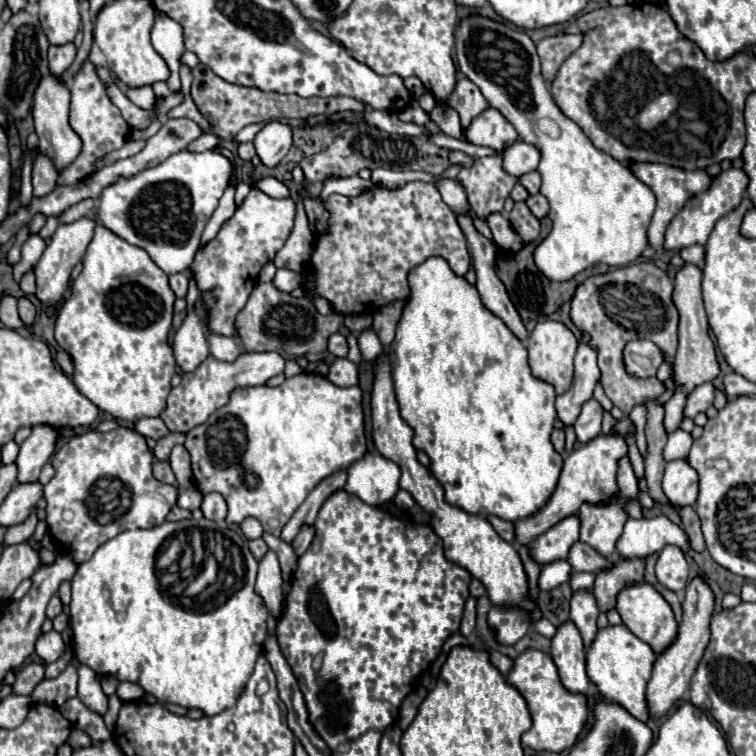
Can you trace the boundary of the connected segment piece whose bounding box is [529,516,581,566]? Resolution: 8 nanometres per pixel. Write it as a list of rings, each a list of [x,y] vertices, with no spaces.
[[[569,516],[569,520],[561,520],[561,524],[555,524],[549,532],[541,534],[533,544],[529,544],[529,556],[545,566],[555,560],[567,560],[569,548],[579,540],[579,520],[577,516]]]

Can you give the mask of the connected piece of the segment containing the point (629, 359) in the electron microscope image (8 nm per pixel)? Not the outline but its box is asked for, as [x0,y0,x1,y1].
[625,340,663,376]

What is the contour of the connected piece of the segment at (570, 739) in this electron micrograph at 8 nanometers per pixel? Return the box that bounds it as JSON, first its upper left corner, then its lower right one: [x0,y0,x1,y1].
[505,650,587,752]

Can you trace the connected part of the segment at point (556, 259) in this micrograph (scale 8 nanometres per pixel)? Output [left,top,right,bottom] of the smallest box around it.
[455,16,655,282]

